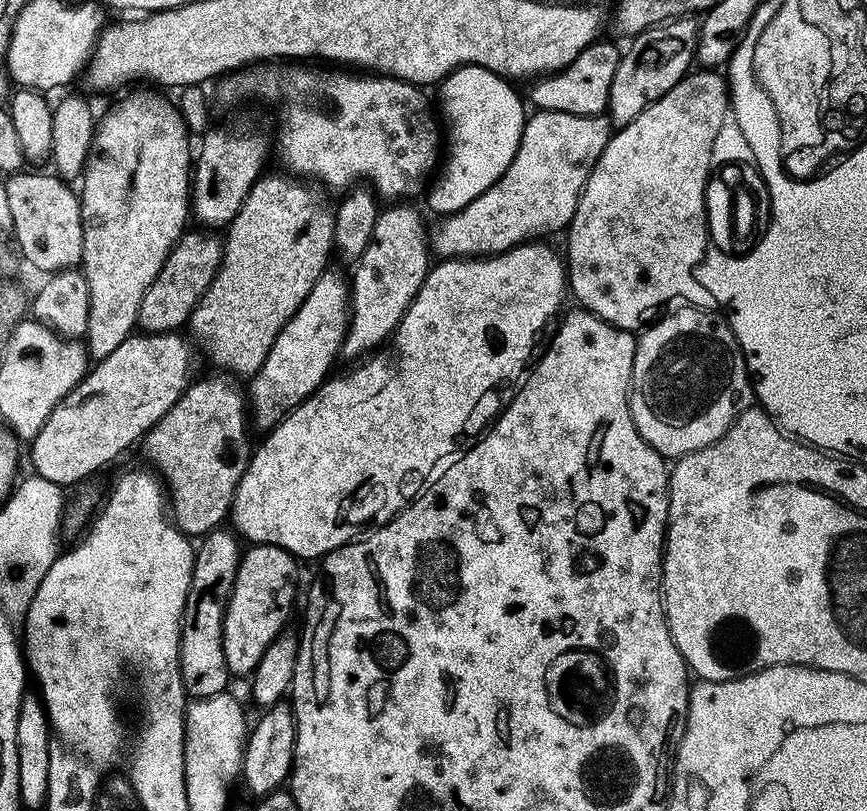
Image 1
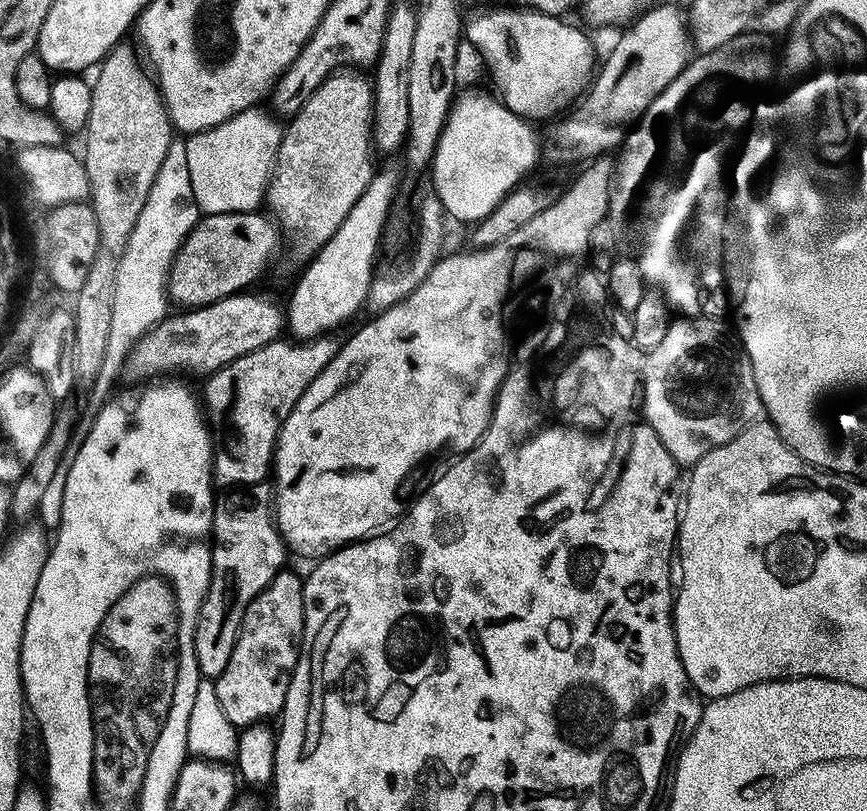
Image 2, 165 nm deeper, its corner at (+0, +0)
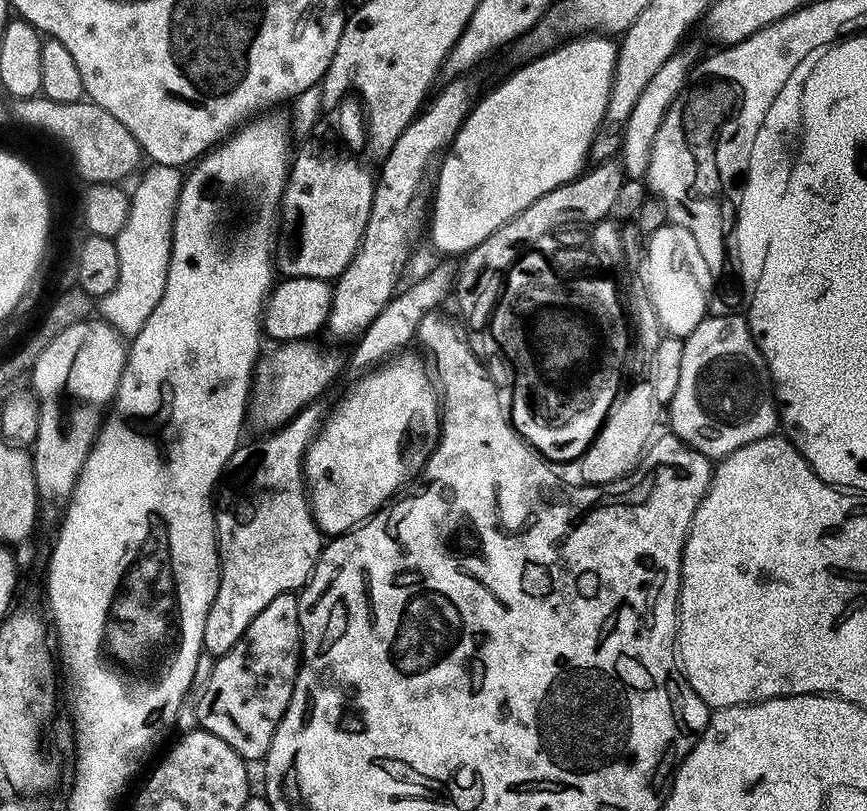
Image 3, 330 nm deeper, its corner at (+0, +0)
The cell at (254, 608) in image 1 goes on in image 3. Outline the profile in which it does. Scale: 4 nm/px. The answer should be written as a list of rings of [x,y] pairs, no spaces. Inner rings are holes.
[[[297,593],[278,594],[246,626],[246,634],[238,638],[234,647],[216,660],[214,670],[203,681],[204,689],[194,700],[197,725],[214,734],[214,738],[222,738],[245,762],[263,761],[288,709],[301,659]]]

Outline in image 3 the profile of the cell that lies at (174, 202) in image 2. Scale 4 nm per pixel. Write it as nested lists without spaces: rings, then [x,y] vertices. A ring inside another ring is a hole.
[[[152,164],[148,168],[131,191],[126,226],[114,238],[119,260],[118,283],[98,302],[101,319],[126,338],[140,332],[165,292],[172,256],[173,222],[182,187],[177,169],[162,164]]]

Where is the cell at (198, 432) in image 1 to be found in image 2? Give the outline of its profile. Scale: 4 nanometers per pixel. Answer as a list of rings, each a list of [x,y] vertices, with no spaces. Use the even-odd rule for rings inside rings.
[[[327,334],[299,342],[281,338],[250,354],[242,354],[242,358],[230,362],[225,368],[220,368],[207,377],[205,384],[208,385],[204,388],[204,396],[202,392],[202,408],[214,433],[212,471],[217,485],[251,486],[263,484],[269,479],[274,468],[276,439],[280,433],[280,425],[290,414],[290,410],[294,410],[298,398],[302,398],[310,382],[314,382],[314,378],[318,378],[318,374],[322,374],[324,367],[336,357],[341,341],[335,340],[334,337],[336,336]]]

